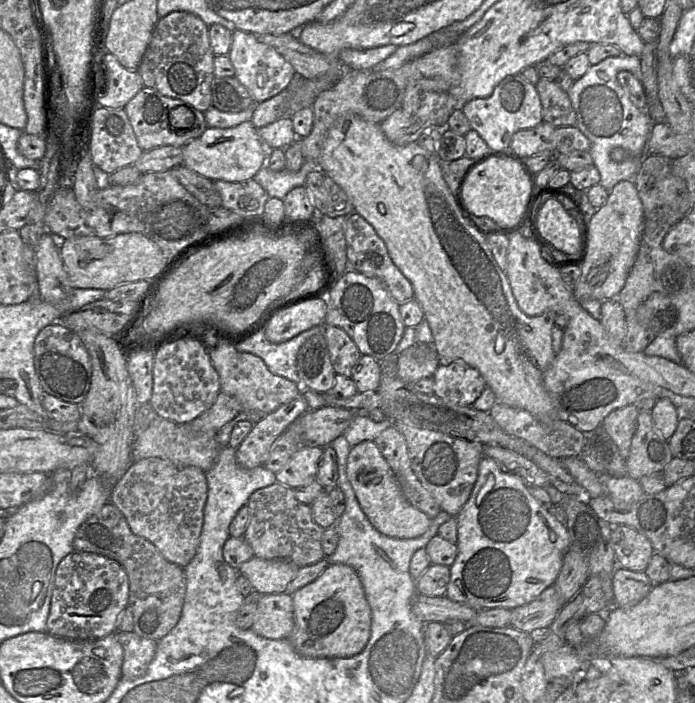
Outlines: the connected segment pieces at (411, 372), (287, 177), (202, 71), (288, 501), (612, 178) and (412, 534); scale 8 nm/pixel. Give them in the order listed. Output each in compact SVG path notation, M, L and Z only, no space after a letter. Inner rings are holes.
M414 344L402 351L397 360L397 376L412 385L423 378L432 378L440 358L432 345Z
M304 159L301 169L297 172L272 171L266 164L252 178L260 184L271 198L283 200L287 193L295 187L304 186L307 175L315 169L313 161Z
M172 12L159 19L137 70L144 86L155 89L164 96L182 100L186 106L206 112L212 106L212 82L215 78L215 55L210 46L208 28L199 17L188 12Z
M274 483L256 490L249 497L249 522L243 535L254 557L287 560L298 567L314 564L325 557L322 549L324 529L312 517L310 505L299 502L292 488Z
M621 53L619 56L608 57L598 64L590 65L586 73L578 80L575 80L567 91L567 95L576 114L576 127L589 139L591 143L589 153L593 160L593 165L600 173L599 184L608 192L610 192L620 181L633 181L642 165L642 161L647 156L646 143L653 123L665 121L665 112L660 101L650 103L649 115L639 110L631 102L627 86L625 83L623 83L622 86L618 79L618 74L621 74L621 71L630 72L641 82L642 73L640 57L627 56ZM616 147L621 147L627 152L628 158L626 160L622 162L614 162L610 158L610 152Z
M363 441L351 448L347 475L361 509L379 532L393 538L412 539L428 530L432 519L407 500L392 468L374 441Z

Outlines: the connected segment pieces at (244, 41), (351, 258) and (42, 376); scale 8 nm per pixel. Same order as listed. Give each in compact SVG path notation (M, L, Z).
M240 30L232 33L228 57L235 69L235 78L248 90L255 103L264 102L289 87L296 73L292 65L275 49L260 42L254 34Z
M359 214L347 216L345 225L346 256L349 269L379 280L398 304L414 299L414 289L408 279L391 260L385 243L373 227Z
M62 322L44 327L34 342L34 366L43 391L59 400L80 407L90 389L92 364L79 335Z

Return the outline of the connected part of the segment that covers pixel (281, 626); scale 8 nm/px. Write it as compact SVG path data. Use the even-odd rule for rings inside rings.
M286 593L261 595L251 630L268 639L288 639L294 629L292 596Z

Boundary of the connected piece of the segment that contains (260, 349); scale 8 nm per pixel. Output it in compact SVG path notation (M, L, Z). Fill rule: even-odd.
M324 322L324 324L314 326L282 343L269 342L264 331L261 331L236 345L235 348L239 352L249 353L261 358L272 374L299 384L296 365L297 353L309 338L316 334L324 335L326 326Z

